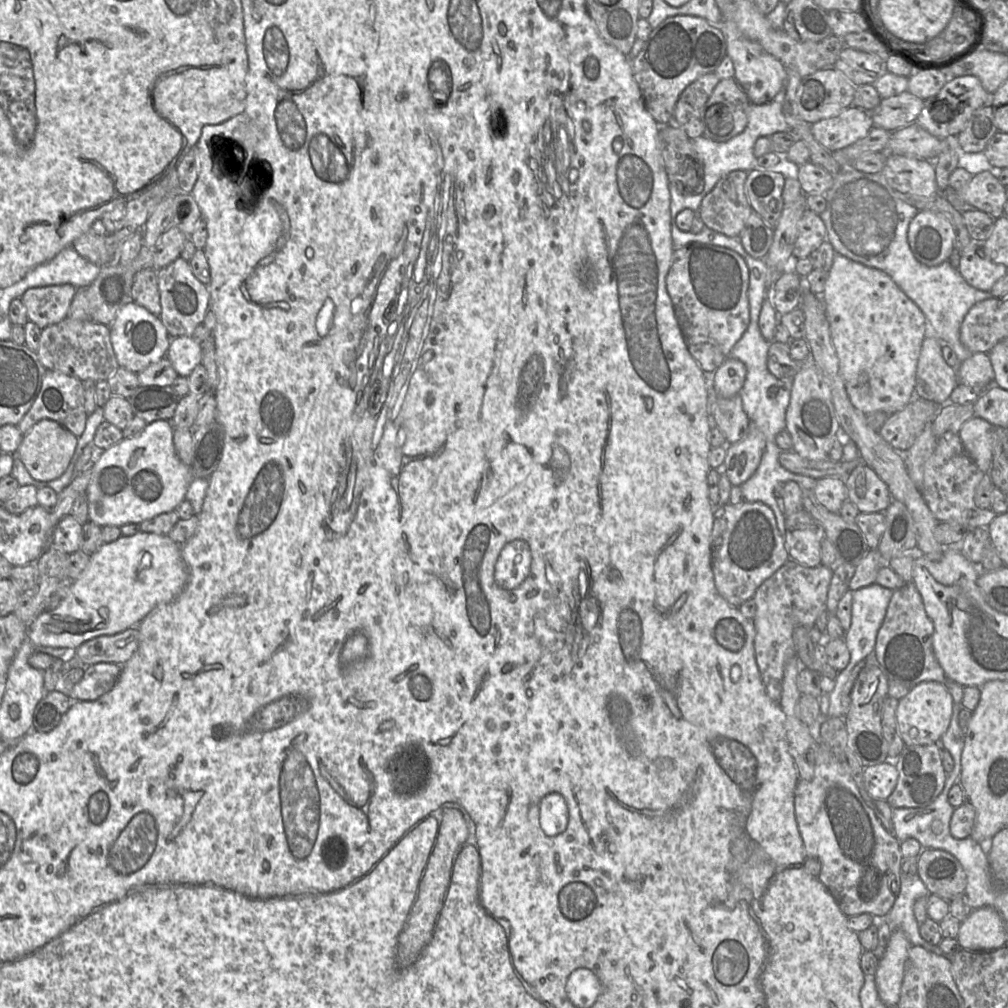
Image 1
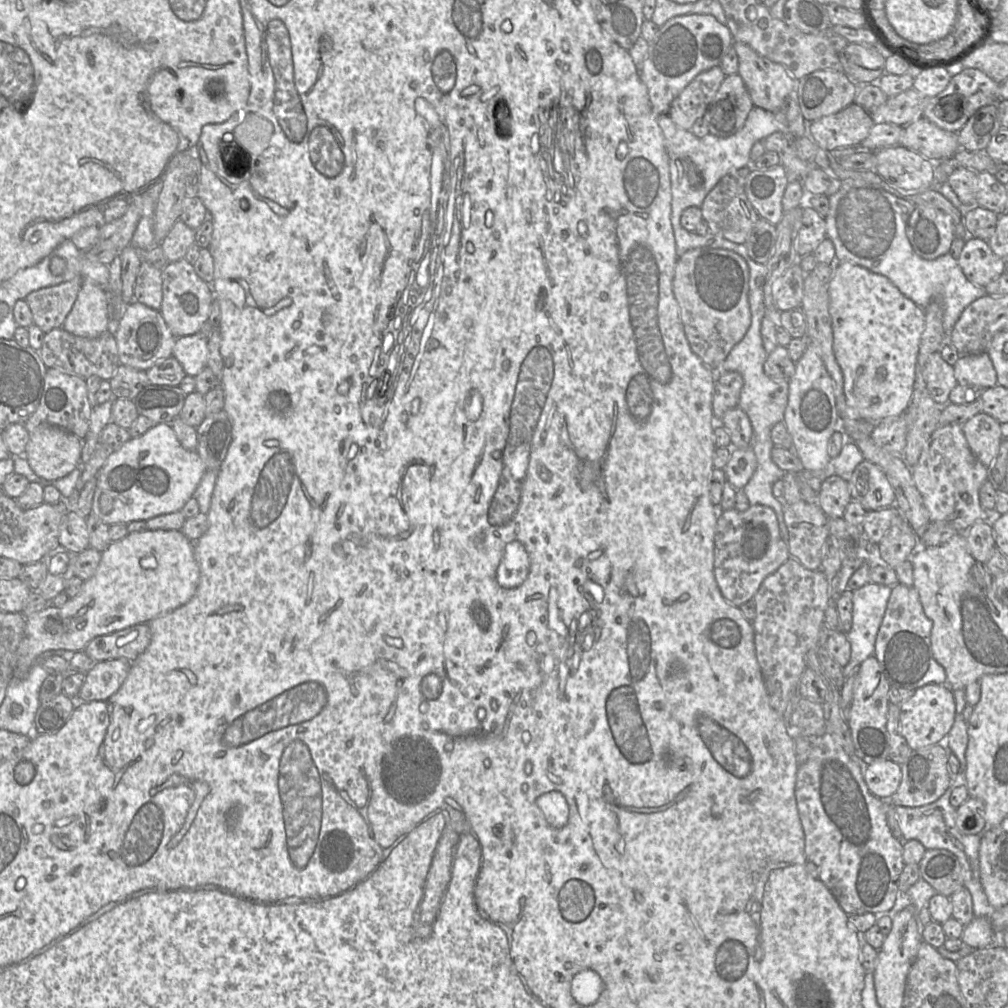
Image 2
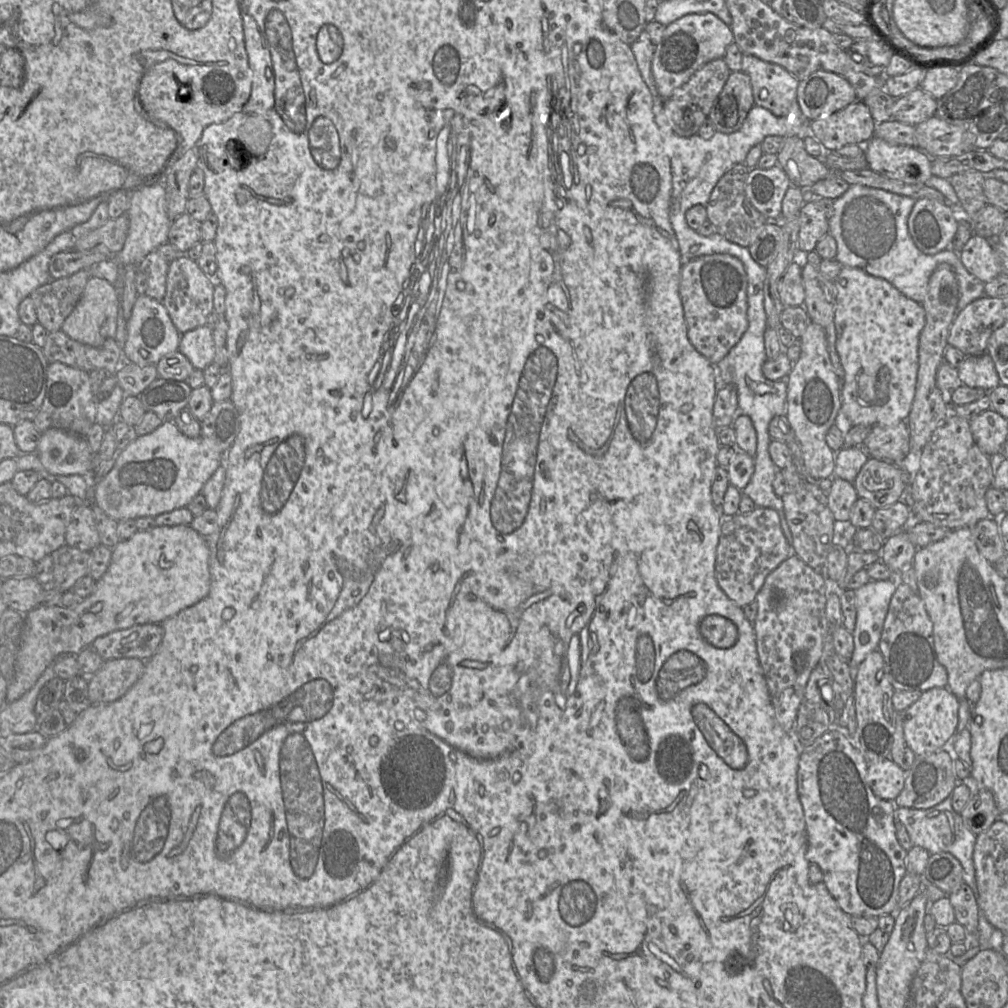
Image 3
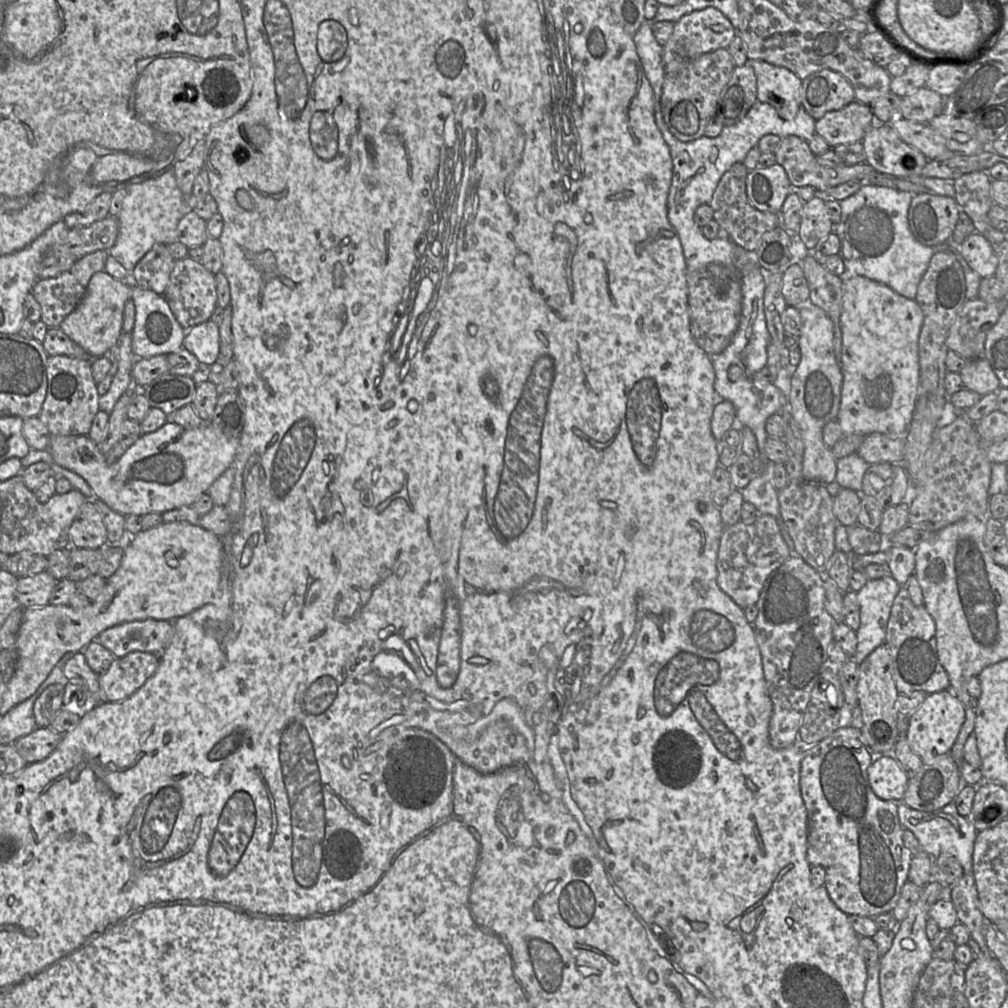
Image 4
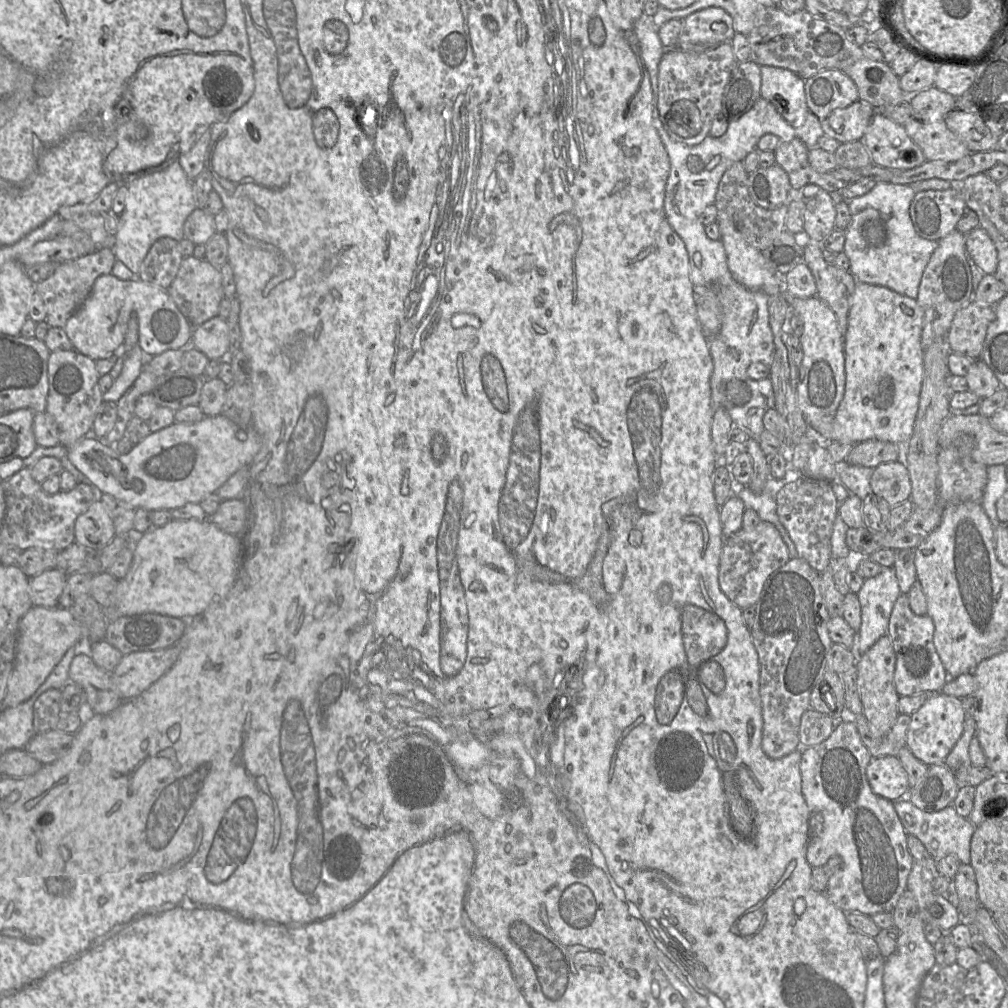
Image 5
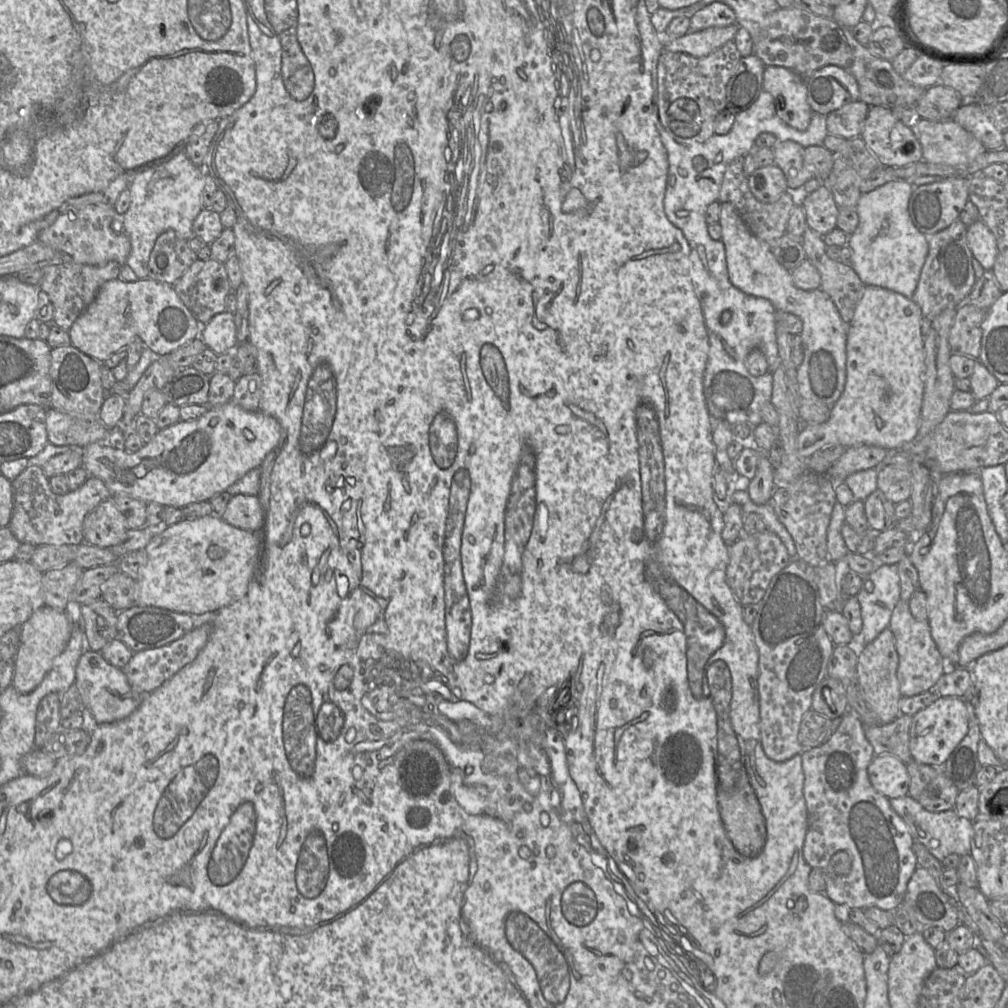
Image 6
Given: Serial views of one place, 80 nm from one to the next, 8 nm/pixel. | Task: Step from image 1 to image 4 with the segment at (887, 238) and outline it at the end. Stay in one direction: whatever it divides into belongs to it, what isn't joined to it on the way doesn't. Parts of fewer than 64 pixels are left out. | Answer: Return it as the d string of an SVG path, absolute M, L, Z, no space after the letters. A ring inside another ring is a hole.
M862 184L852 196L841 200L841 220L834 227L840 239L840 256L848 275L858 275L885 284L896 293L915 299L918 285L926 272L932 256L941 251L952 251L963 267L966 281L966 300L978 298L981 277L959 253L959 246L945 242L926 246L913 235L908 220L908 210L914 195L889 187Z

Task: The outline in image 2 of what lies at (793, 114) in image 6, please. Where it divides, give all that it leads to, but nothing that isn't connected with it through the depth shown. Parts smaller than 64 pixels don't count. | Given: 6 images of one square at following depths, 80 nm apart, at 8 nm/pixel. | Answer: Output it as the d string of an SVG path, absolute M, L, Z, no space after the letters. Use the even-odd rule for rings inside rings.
M734 41L738 74L743 79L754 106L771 112L785 109L797 80L781 64L759 55L750 46Z

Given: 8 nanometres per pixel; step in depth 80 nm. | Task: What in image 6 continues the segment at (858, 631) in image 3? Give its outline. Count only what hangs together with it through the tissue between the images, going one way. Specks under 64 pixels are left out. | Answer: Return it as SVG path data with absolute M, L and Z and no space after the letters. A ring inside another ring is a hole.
M877 564L870 574L861 576L862 586L855 597L861 607L862 631L856 637L864 644L868 644L889 627L893 610L900 600L900 579L896 564Z

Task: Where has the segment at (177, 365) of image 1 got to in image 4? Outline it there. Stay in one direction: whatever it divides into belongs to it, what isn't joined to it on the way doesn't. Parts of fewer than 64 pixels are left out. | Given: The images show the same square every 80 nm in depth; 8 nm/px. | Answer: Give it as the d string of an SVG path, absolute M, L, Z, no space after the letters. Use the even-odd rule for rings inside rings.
M209 319L188 329L184 336L183 348L195 355L201 364L212 365L219 356L219 326Z

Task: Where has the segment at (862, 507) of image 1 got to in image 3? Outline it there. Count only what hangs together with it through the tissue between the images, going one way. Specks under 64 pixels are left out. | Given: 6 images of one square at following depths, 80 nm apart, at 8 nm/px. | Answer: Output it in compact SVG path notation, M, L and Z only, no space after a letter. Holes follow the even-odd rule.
M869 457L858 473L853 485L858 497L869 501L876 509L890 506L905 496L906 474L901 466Z

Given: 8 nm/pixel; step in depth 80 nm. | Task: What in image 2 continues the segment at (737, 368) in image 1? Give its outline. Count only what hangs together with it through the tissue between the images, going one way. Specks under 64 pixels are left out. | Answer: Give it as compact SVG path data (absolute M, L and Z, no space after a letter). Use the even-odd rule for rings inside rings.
M735 371L720 372L714 386L713 414L716 421L730 409L738 406L743 387L743 377Z

